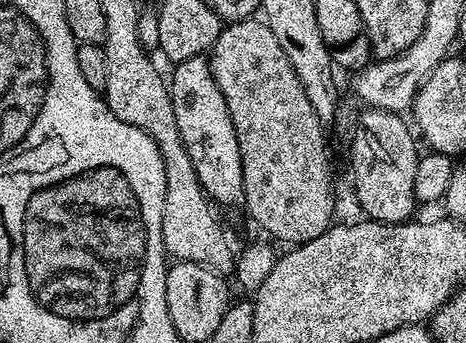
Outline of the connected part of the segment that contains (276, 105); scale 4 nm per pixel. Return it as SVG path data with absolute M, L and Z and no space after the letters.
M255 17L243 18L240 22L227 23L221 29L218 40L214 40L208 63L212 69L214 80L226 100L226 108L230 108L230 120L234 120L234 132L238 136L238 148L242 152L242 160L244 161L242 164L242 176L244 177L243 209L248 210L249 216L266 233L273 234L273 236L268 236L275 239L277 243L280 241L288 242L284 244L299 244L314 240L314 236L322 236L322 232L326 232L328 227L333 225L332 213L336 210L336 202L332 199L332 170L328 167L328 146L324 143L325 127L318 120L318 116L314 116L314 108L310 104L310 100L306 100L306 92L302 92L302 80L298 80L298 72L294 72L290 60L286 60L286 52L282 52L274 32L270 32L270 28L263 20L257 20Z

